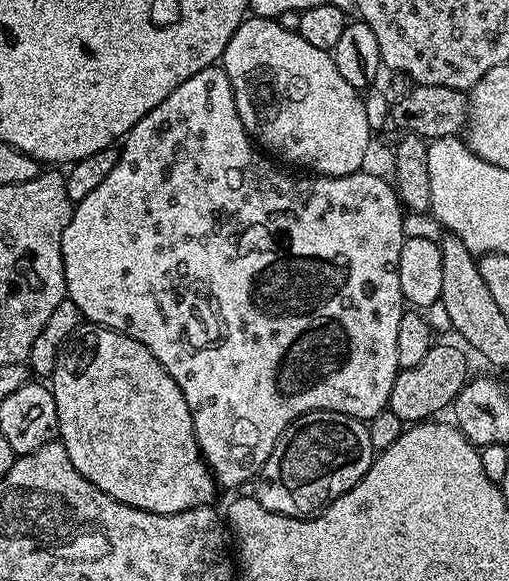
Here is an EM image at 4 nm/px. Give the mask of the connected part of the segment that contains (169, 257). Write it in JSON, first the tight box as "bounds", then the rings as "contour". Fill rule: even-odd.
{"bounds":[61,65,407,489],"contour":[[[214,65],[195,73],[195,77],[183,81],[183,85],[179,85],[179,89],[175,89],[175,93],[171,93],[171,97],[167,97],[167,101],[155,105],[155,109],[151,109],[151,113],[147,113],[147,117],[140,119],[129,130],[129,134],[120,144],[119,158],[115,169],[111,169],[111,173],[107,173],[107,178],[93,192],[87,193],[87,197],[83,197],[81,203],[74,206],[71,221],[67,225],[67,229],[63,229],[61,234],[67,298],[81,310],[82,316],[90,324],[109,327],[112,331],[121,331],[124,335],[132,335],[134,339],[147,345],[147,349],[151,349],[151,353],[155,353],[155,361],[159,361],[159,365],[163,365],[163,369],[167,369],[167,373],[171,373],[175,385],[179,385],[183,397],[187,397],[187,409],[191,409],[191,421],[195,429],[195,437],[201,450],[201,456],[205,459],[205,464],[212,471],[214,480],[220,486],[222,483],[229,489],[235,489],[241,482],[254,478],[260,472],[262,465],[267,461],[267,457],[271,457],[271,449],[277,444],[277,439],[285,432],[287,425],[291,425],[301,415],[306,415],[312,411],[334,411],[362,421],[375,418],[379,412],[388,408],[391,385],[395,385],[395,377],[399,370],[395,357],[395,344],[399,329],[399,317],[407,309],[407,302],[401,295],[399,285],[399,255],[406,241],[407,231],[405,231],[404,221],[401,220],[403,206],[394,190],[394,184],[388,178],[385,180],[380,179],[377,175],[372,175],[369,169],[362,169],[350,175],[305,177],[309,179],[296,179],[295,176],[288,175],[287,172],[280,171],[280,169],[285,170],[278,166],[272,158],[262,154],[253,140],[250,139],[249,134],[243,129],[243,121],[239,121],[239,113],[235,109],[235,93],[231,89],[231,81],[227,77],[224,66]]]}

